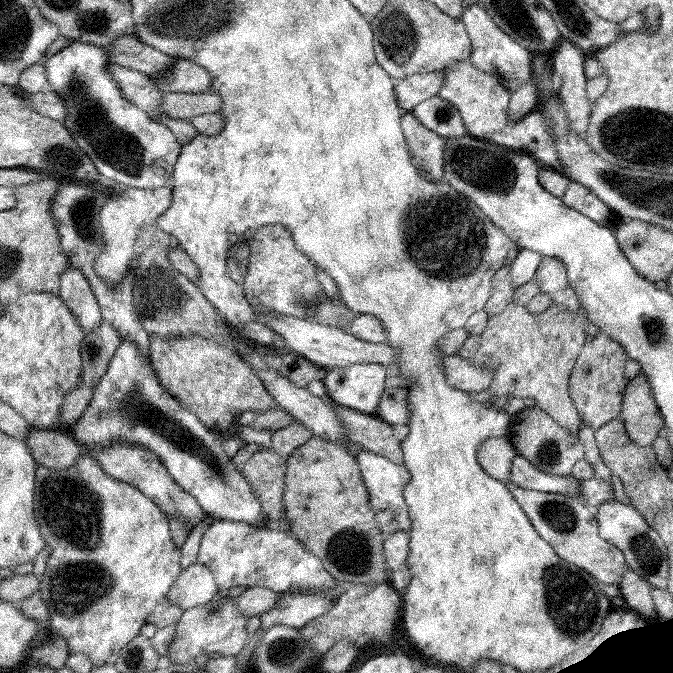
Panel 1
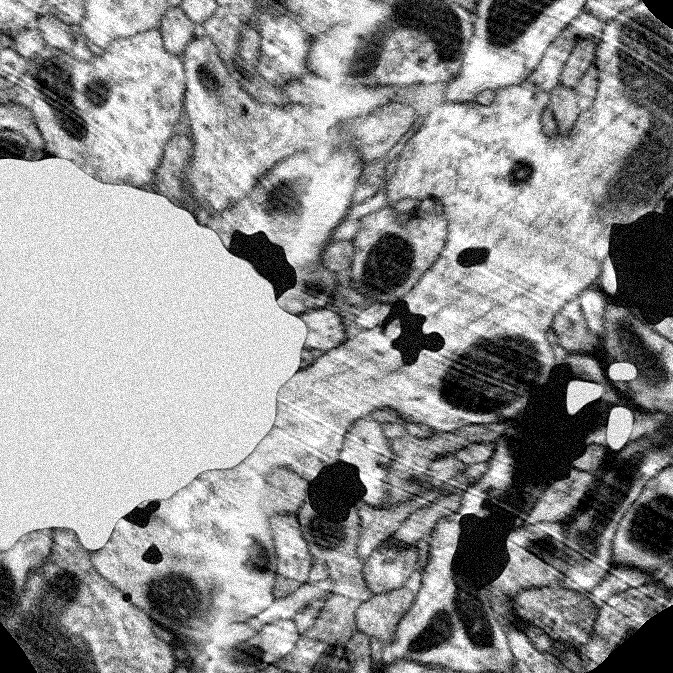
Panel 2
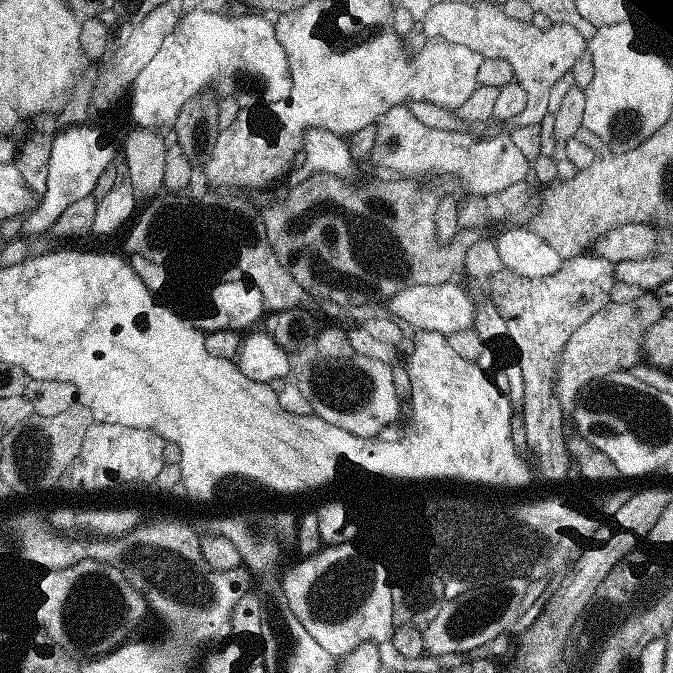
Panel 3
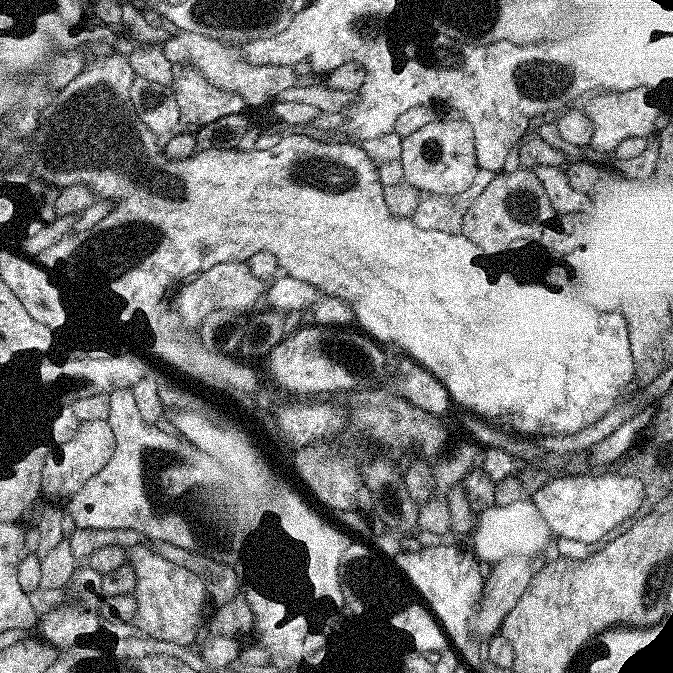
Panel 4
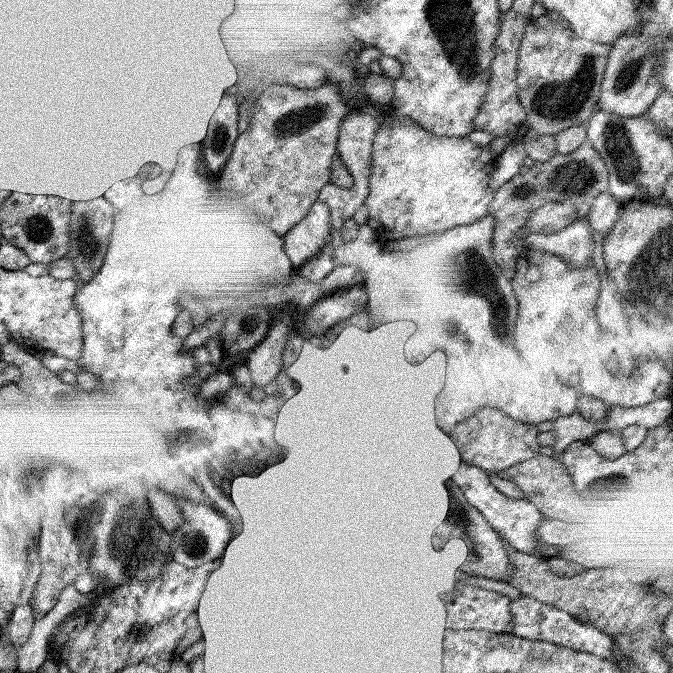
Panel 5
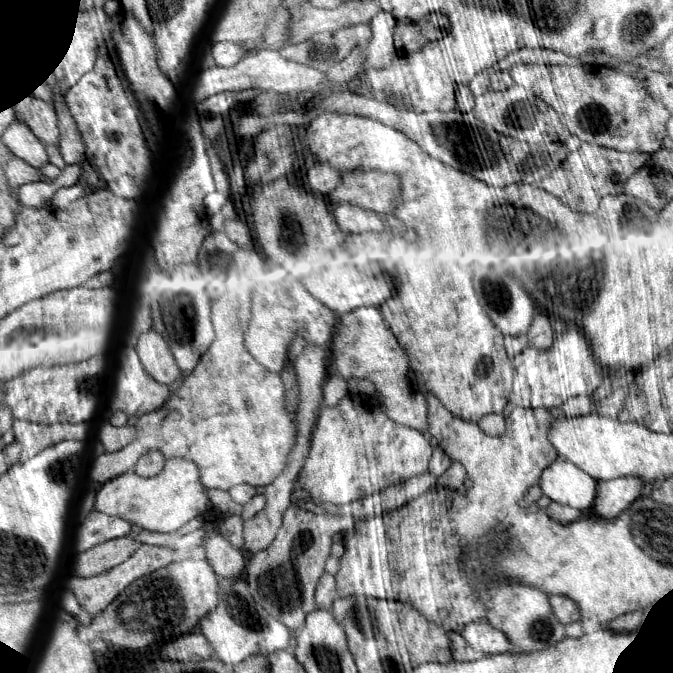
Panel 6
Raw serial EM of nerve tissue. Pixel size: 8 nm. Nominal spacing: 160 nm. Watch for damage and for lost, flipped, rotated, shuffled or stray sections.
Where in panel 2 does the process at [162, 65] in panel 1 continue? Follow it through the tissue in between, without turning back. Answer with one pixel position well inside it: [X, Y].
[581, 59]

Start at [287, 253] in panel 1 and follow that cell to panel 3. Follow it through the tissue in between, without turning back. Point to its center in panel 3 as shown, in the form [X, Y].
[357, 397]

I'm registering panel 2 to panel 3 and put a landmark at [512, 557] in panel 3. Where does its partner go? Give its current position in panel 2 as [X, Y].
[658, 168]

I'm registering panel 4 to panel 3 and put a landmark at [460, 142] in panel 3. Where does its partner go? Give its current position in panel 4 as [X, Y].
[152, 523]

